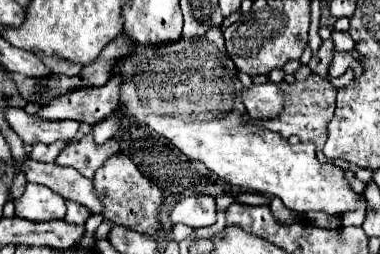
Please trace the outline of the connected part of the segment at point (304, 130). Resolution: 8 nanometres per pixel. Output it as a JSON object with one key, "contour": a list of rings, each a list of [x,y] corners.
{"contour":[[[311,73],[305,81],[295,81],[295,83],[281,83],[279,91],[285,95],[285,103],[283,103],[283,111],[267,121],[255,121],[249,115],[245,115],[243,119],[247,119],[247,123],[255,123],[255,125],[263,125],[269,131],[279,133],[283,139],[289,139],[291,135],[297,135],[301,139],[301,143],[315,143],[317,147],[317,159],[323,163],[327,161],[323,155],[323,141],[327,139],[327,123],[333,117],[333,107],[335,107],[335,87],[329,83],[329,79],[319,77],[317,73]]]}

